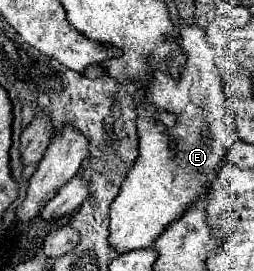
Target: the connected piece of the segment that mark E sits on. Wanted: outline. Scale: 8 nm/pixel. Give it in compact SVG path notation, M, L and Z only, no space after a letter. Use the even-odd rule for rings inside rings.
M182 25L176 41L186 55L186 63L178 77L156 69L152 83L144 89L142 103L136 111L140 155L128 171L120 195L110 205L110 243L120 253L150 247L170 223L178 221L200 201L208 193L226 149L238 139L234 119L226 119L224 71L216 61L216 47L208 41L206 31L198 25ZM158 111L176 115L176 125L166 127L158 121L154 115Z

